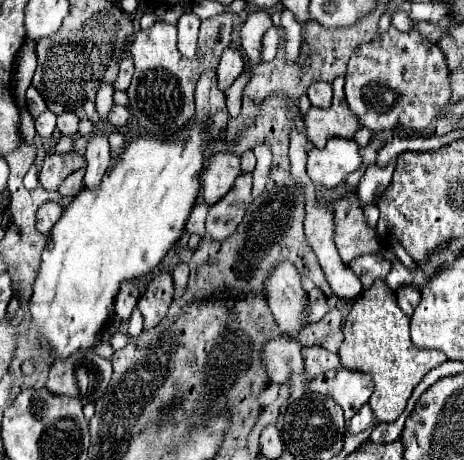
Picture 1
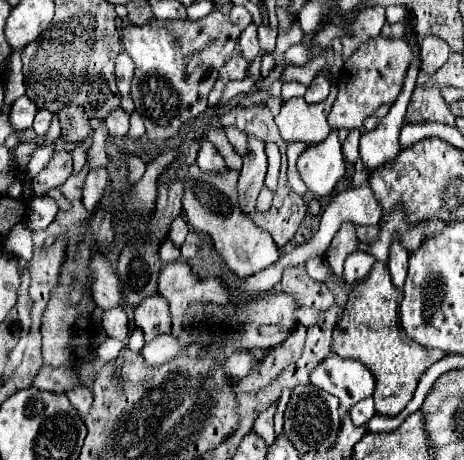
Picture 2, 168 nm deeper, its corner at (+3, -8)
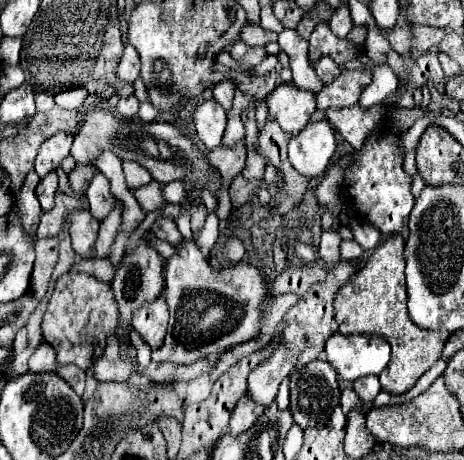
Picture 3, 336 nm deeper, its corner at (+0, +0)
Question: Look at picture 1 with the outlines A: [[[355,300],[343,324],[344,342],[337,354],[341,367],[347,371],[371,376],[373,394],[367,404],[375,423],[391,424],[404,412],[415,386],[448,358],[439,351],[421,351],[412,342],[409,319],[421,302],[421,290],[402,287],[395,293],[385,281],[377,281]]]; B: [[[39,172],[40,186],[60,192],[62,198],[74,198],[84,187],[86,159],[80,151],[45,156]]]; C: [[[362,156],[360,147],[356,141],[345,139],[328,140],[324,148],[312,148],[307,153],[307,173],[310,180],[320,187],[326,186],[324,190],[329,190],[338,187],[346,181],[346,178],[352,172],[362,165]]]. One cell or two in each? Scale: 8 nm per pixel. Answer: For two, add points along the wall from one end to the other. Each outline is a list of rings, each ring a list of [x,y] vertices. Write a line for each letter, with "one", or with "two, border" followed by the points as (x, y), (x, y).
A: two, border (396, 293), (397, 306), (408, 319)
B: two, border (84, 169), (81, 168), (71, 173), (57, 188)
C: one

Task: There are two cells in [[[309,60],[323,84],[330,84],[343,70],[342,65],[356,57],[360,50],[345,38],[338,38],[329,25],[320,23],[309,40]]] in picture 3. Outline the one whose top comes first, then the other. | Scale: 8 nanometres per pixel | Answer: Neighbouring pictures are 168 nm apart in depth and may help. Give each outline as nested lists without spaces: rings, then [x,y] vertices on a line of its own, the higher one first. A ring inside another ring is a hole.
[[[327,22],[318,24],[307,41],[311,63],[316,63],[322,56],[330,56],[339,66],[342,66],[345,62],[354,59],[360,52],[355,45],[351,45],[345,38],[338,38],[330,30]]]
[[[330,56],[320,57],[316,63],[313,63],[313,67],[316,75],[325,85],[330,84],[337,76],[340,76],[343,70],[342,66],[339,66]]]

